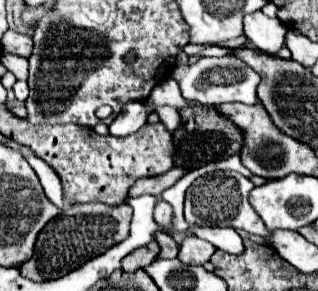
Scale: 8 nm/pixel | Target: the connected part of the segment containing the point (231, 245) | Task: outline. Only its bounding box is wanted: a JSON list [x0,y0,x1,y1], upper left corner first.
[195,228,243,254]

